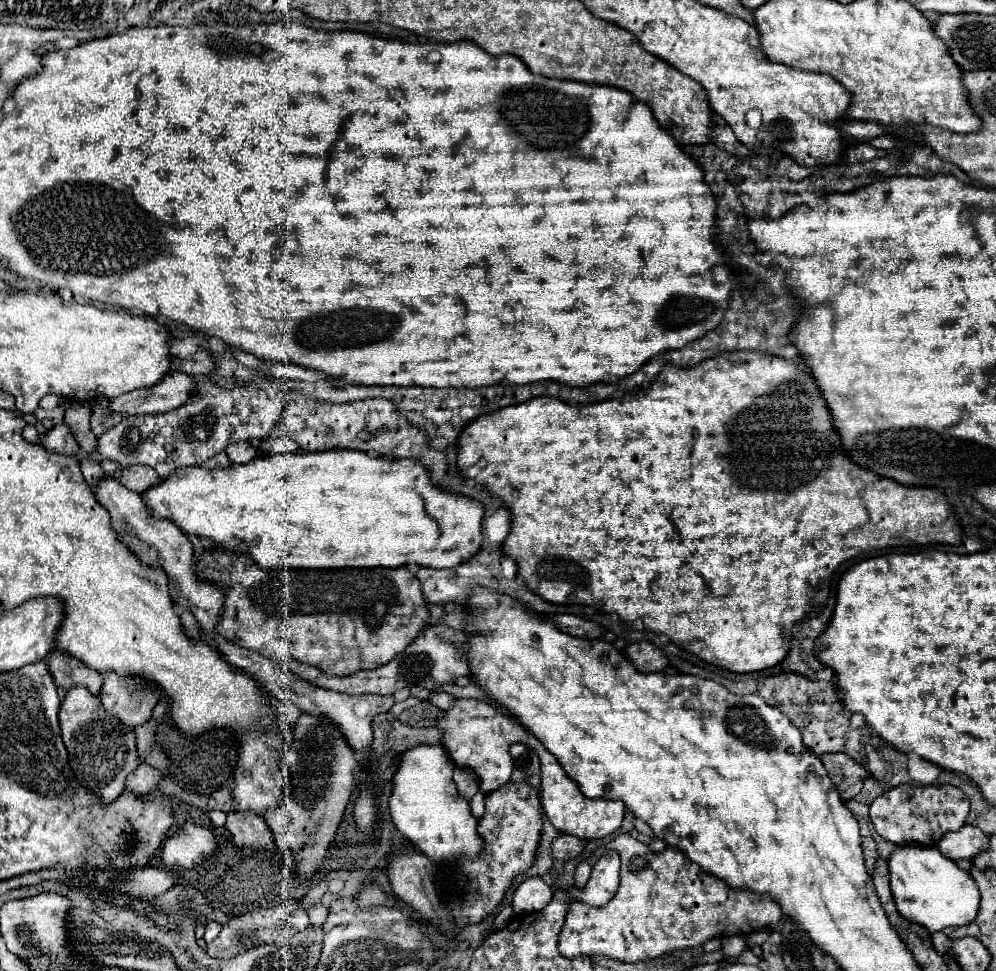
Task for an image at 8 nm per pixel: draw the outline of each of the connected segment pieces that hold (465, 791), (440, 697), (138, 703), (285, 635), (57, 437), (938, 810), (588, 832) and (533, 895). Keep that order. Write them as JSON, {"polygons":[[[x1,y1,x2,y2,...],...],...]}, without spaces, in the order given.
{"polygons":[[[456,767,454,769,454,783,456,783,460,795,466,799,472,799,478,793,478,777,472,769]],[[436,693,434,697,430,697,430,701,436,705,436,707,440,707,440,709,450,709,452,705,454,705,454,701,456,701,456,697,452,697,452,695,448,695,448,693]],[[116,673,104,677,100,701,106,713,114,713,126,727,134,729,146,723,158,703,160,693,142,679,126,679]],[[208,551,198,561,198,573,226,589,226,605,218,623,218,633,274,661,284,661,286,653,290,653,292,659,316,665,328,675,352,675,360,669,376,669,392,661,430,625,430,611,426,597,422,597,420,581,406,567,264,571,246,555]],[[60,423,60,425,56,425,54,429,46,431,46,433,38,433,38,429,34,425,26,425,22,437,28,443,46,447,46,451,54,451,54,453,60,453,60,455,76,457,78,451,80,451,80,445,78,445,76,437,74,437,72,429,66,423]],[[898,785,876,797,870,805,870,821,878,835,892,843,916,841,926,847,938,845,948,831,958,831,968,817,970,801,952,785]],[[544,747,542,751,534,749,542,761,540,771,542,771,542,793,540,793,540,801,542,801,542,809,546,813,546,817,550,819,550,823,568,835,580,837,584,841,592,841,592,839,602,839,610,833,614,833,624,819,624,803,622,801,610,801,610,799,588,799,586,795,582,795,580,787,576,785,576,781,572,781,566,771,560,767,560,763,556,761,556,757,552,753,548,753]],[[528,877,514,891,514,911,516,913,534,913,544,909,552,899,552,887,544,883,542,877]]]}

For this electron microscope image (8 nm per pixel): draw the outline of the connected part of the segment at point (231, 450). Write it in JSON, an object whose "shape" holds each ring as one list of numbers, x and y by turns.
{"shape":[[238,441,238,443,226,447,226,455,228,455,230,463,248,463,248,461,252,461,256,457,256,449,250,447,248,443]]}

